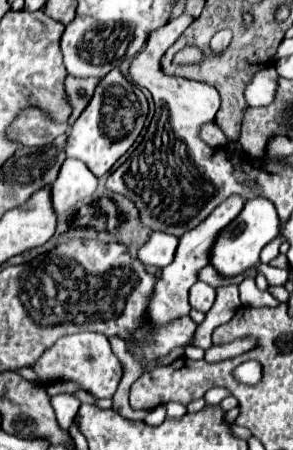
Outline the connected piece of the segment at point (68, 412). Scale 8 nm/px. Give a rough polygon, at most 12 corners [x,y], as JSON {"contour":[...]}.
{"contour":[[72,393],[52,397],[60,427],[69,431],[80,401]]}

